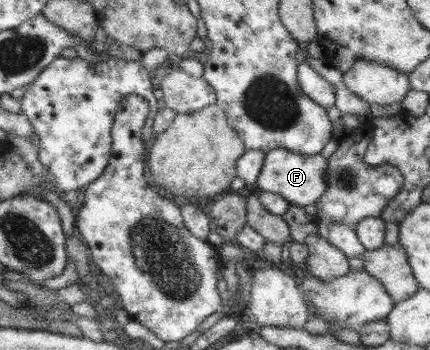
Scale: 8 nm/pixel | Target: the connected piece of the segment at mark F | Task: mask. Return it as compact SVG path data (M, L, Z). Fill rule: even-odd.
M274 149L265 152L264 162L257 178L258 188L262 191L275 192L291 205L312 210L315 202L328 188L325 181L327 158L321 153L294 153L286 149Z

